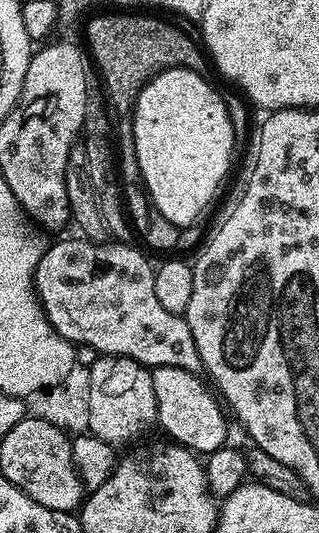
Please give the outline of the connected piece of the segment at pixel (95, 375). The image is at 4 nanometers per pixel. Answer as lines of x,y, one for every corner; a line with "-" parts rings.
98,355
96,362
87,368
87,374
89,376
86,376
85,382
93,388
89,433
95,438
105,440
106,443
114,446
121,446
158,423
156,396
153,391
151,370
148,367
123,355

